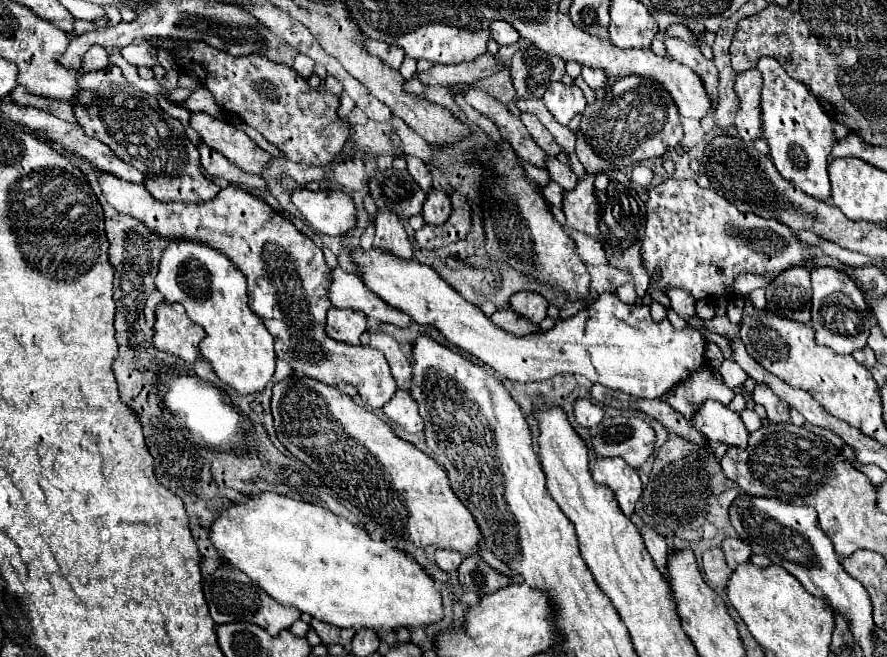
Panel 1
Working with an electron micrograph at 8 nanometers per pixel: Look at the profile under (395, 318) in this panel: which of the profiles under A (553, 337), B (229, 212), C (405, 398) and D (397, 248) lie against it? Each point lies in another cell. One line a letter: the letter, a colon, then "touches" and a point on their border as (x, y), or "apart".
A: touches (383, 299)
B: touches (327, 289)
C: apart
D: apart

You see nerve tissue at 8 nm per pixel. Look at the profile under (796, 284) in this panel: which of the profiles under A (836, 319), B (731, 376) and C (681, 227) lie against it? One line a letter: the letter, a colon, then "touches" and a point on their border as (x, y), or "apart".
A: touches (811, 296)
B: apart
C: touches (790, 267)

